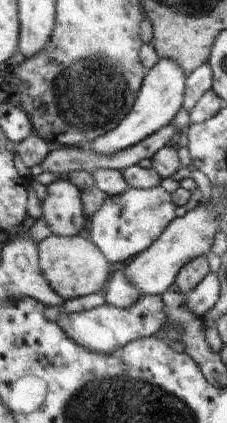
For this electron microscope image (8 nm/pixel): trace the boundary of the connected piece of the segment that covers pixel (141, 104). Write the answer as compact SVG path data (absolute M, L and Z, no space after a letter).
M160 59L154 67L148 69L147 76L143 80L142 90L139 91L130 116L116 130L93 141L92 150L98 154L116 154L116 152L132 148L134 144L142 142L147 136L154 135L161 128L172 124L174 116L183 106L187 78L188 74L176 62Z

